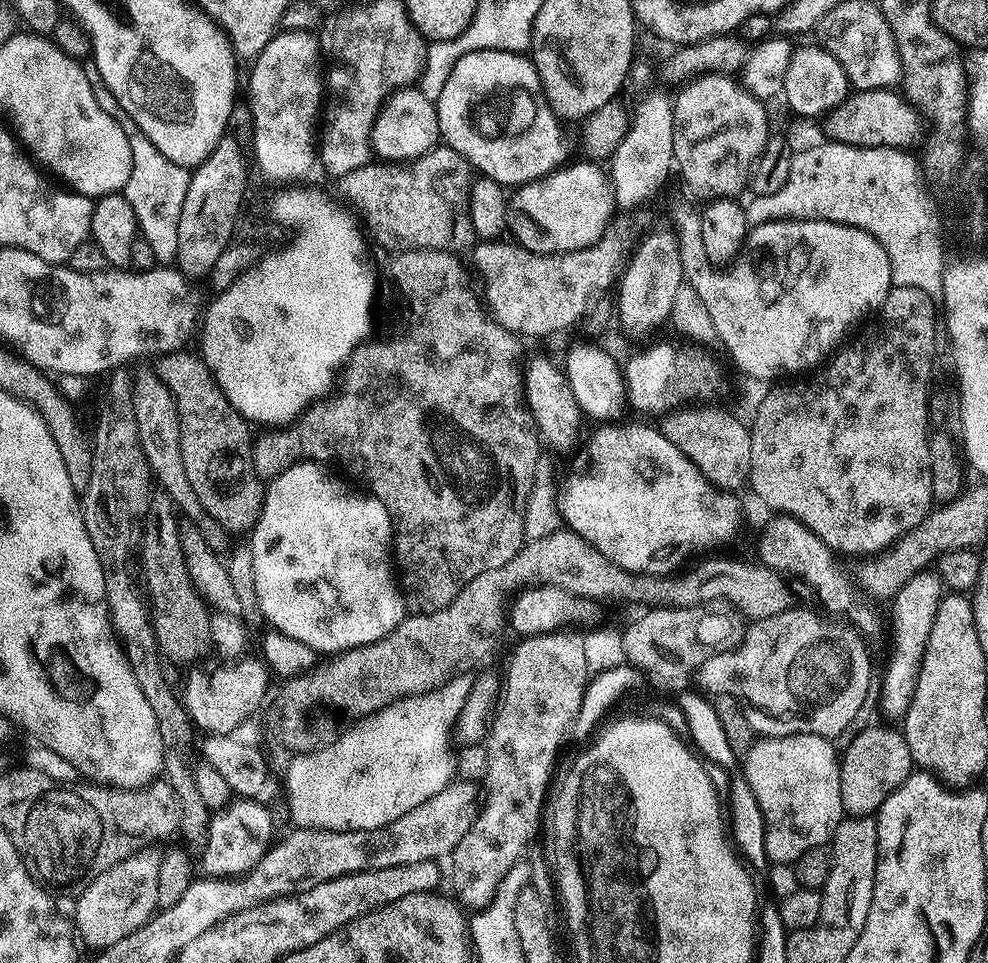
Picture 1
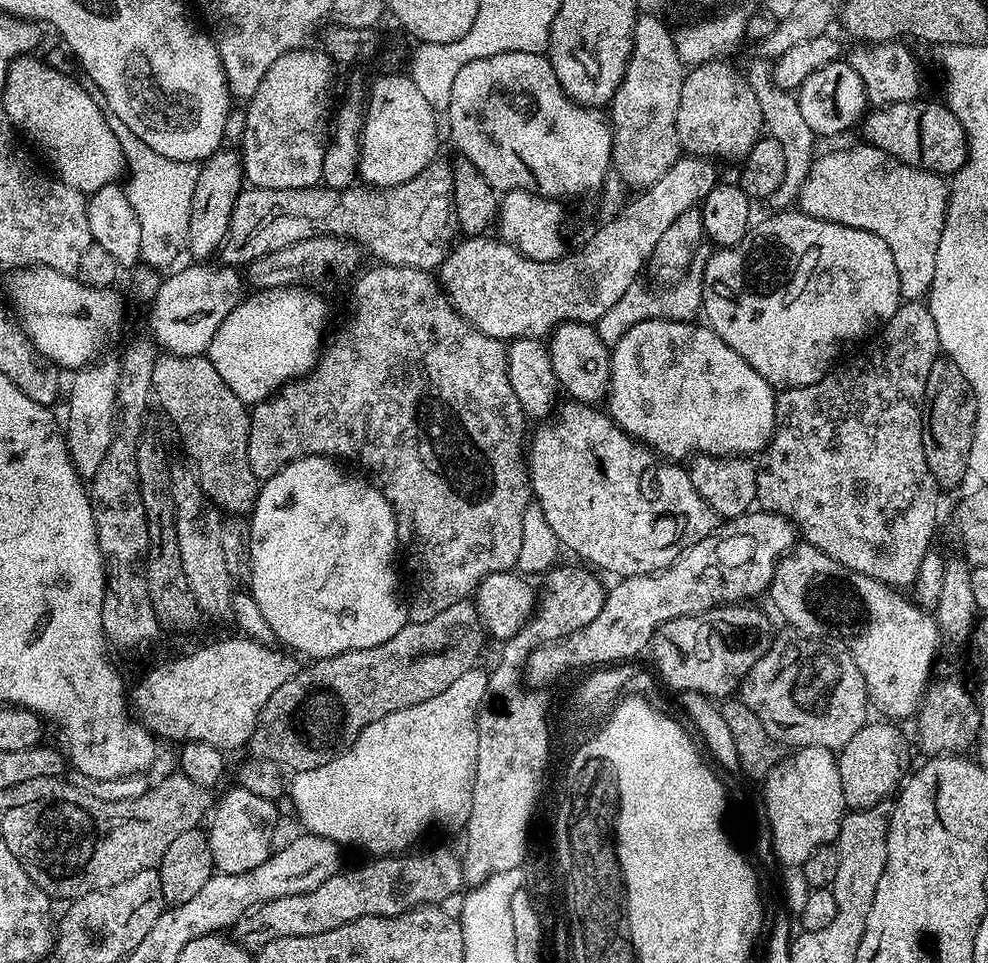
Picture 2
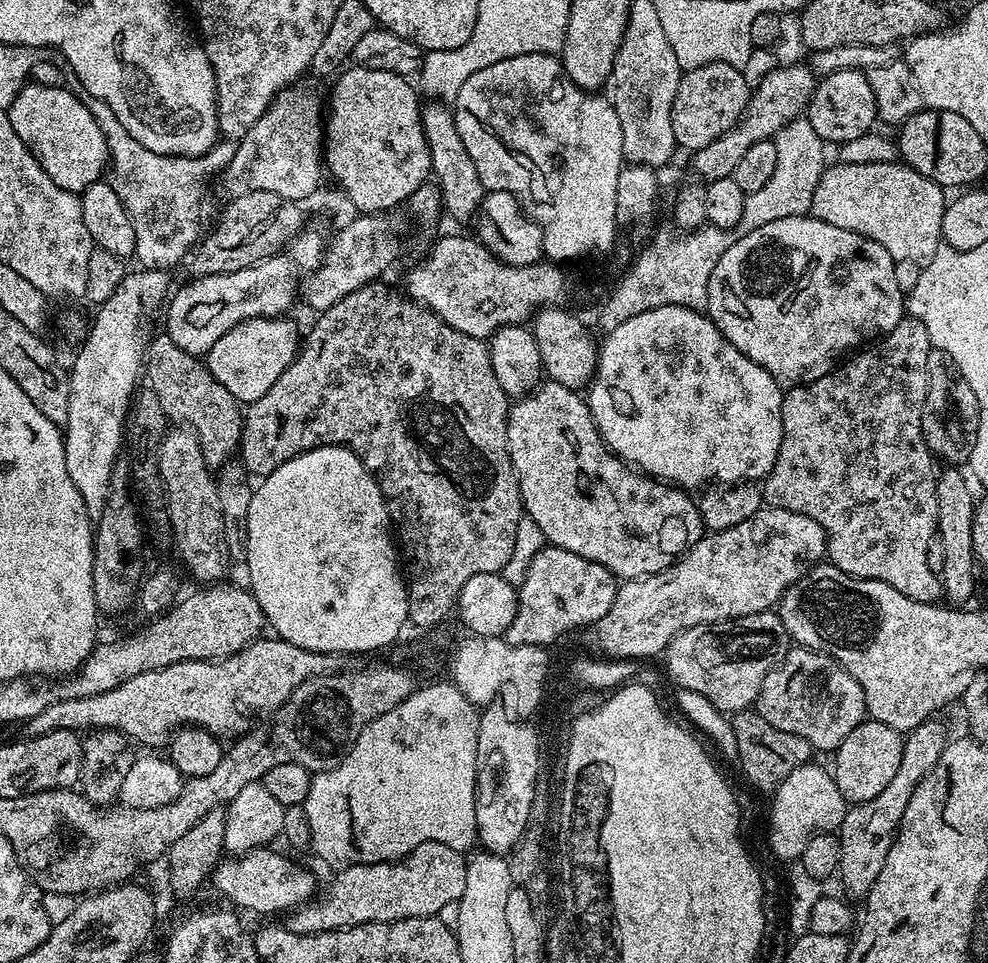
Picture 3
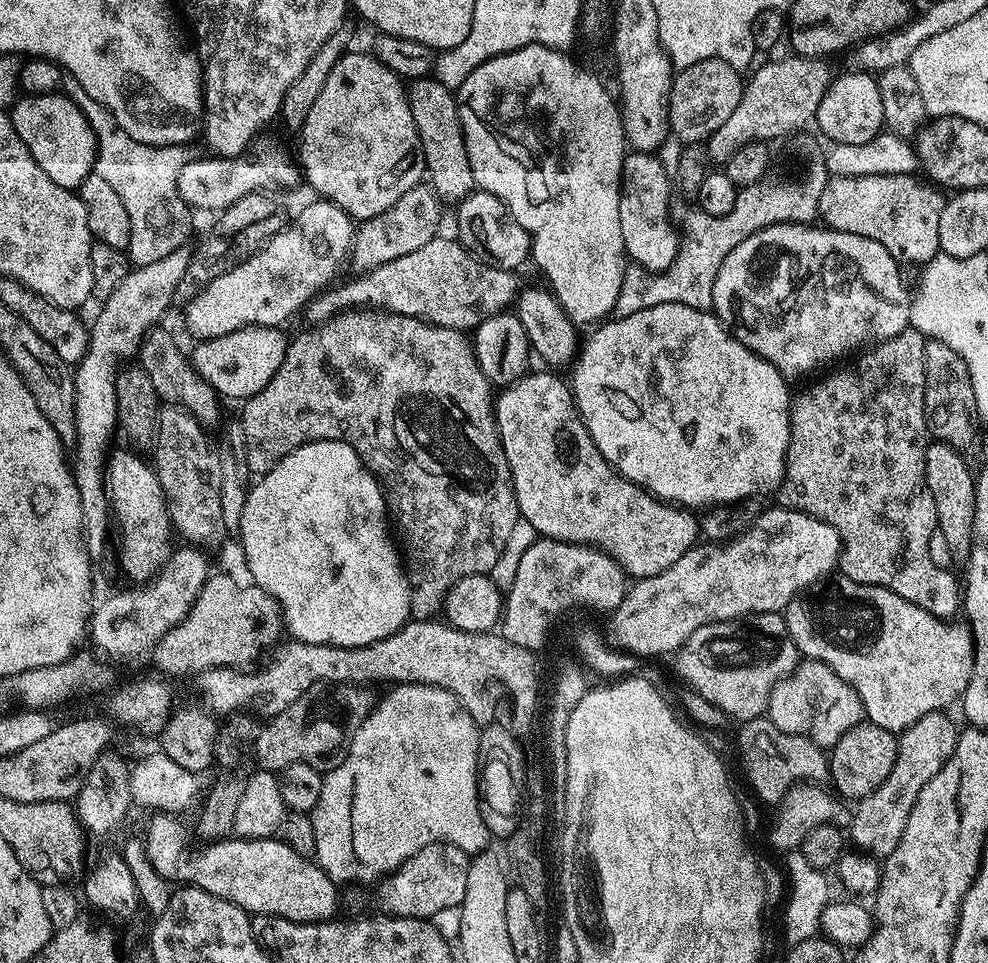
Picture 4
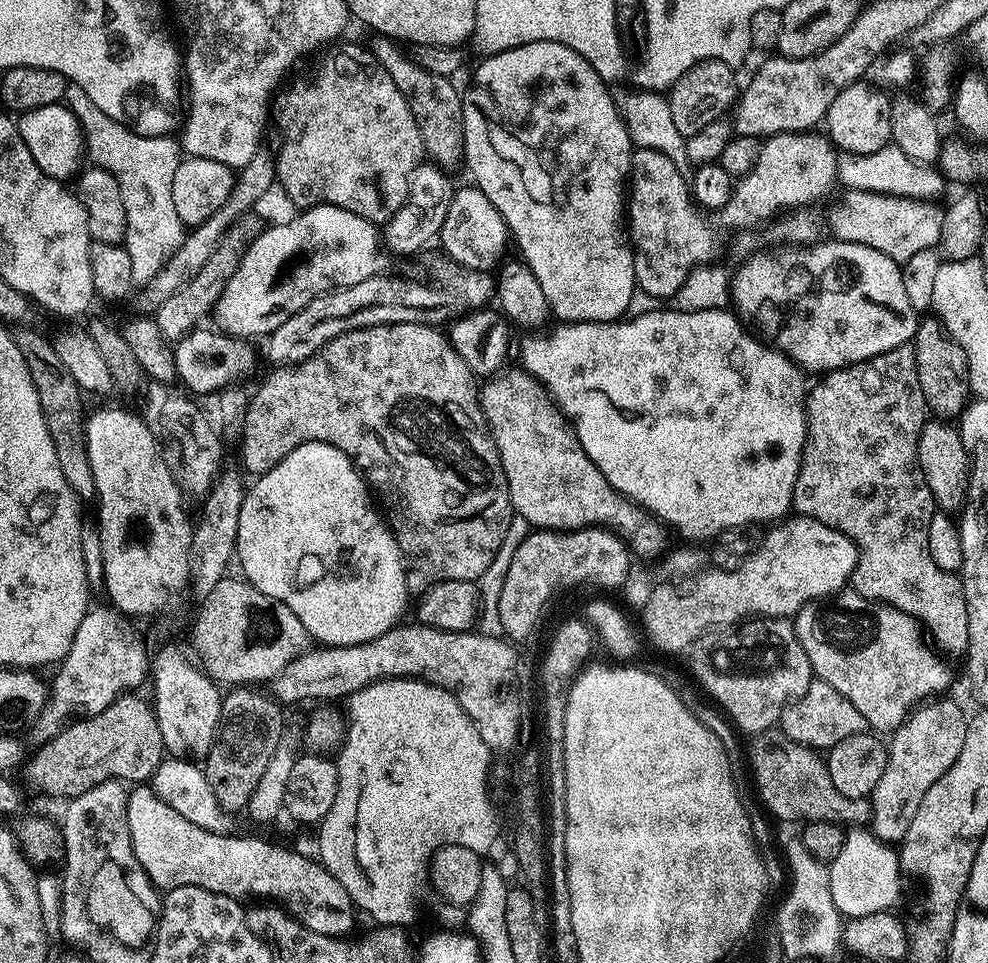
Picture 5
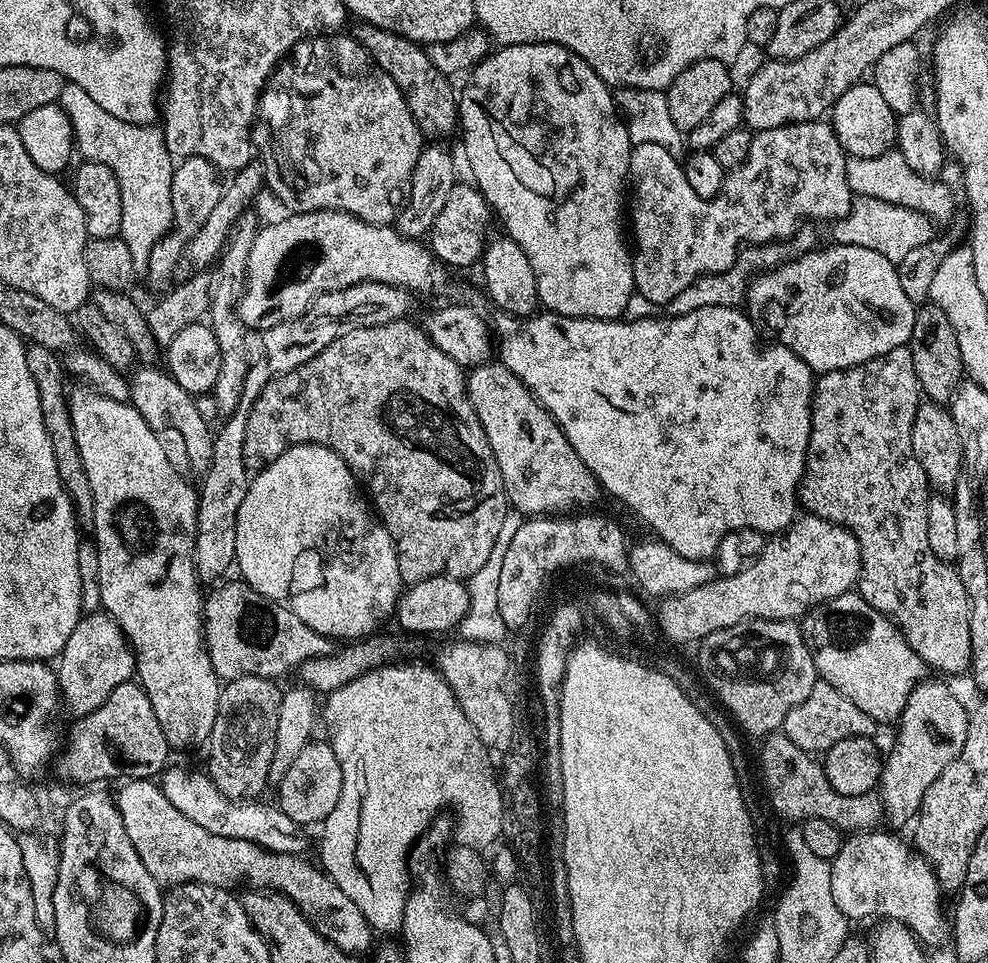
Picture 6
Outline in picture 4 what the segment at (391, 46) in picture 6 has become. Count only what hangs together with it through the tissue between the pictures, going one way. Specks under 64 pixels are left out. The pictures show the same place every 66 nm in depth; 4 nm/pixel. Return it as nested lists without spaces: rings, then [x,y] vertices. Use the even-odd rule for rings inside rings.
[[[435,78],[411,81],[406,91],[408,104],[414,114],[414,126],[418,130],[420,144],[424,148],[427,183],[445,205],[455,206],[465,200],[471,192],[477,191],[474,170],[470,170],[470,158],[466,154],[456,92]]]

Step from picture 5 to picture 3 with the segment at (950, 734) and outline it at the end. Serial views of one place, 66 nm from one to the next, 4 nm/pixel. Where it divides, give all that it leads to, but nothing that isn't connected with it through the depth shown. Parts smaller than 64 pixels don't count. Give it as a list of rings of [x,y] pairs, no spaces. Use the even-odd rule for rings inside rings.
[[[929,718],[917,728],[909,731],[903,737],[904,750],[901,766],[886,788],[876,798],[853,804],[847,809],[845,818],[838,829],[840,837],[840,871],[838,880],[844,883],[844,888],[854,895],[863,897],[882,874],[882,866],[886,862],[886,854],[890,854],[892,839],[900,829],[902,816],[906,814],[906,802],[910,802],[910,794],[934,770],[938,758],[946,743],[946,735],[935,724],[936,720]]]

